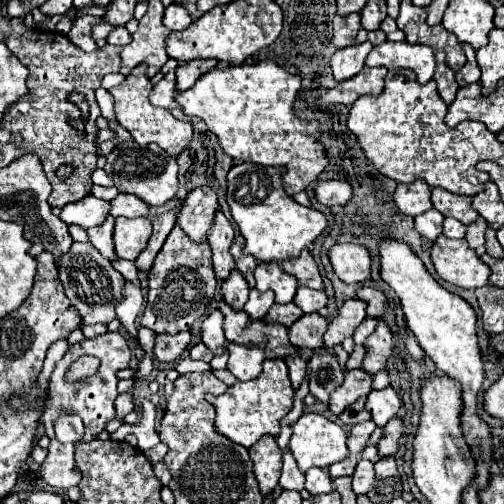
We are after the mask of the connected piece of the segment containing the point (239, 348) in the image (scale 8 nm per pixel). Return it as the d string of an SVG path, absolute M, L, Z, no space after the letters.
M228 344L228 370L240 380L258 378L264 362L264 344Z

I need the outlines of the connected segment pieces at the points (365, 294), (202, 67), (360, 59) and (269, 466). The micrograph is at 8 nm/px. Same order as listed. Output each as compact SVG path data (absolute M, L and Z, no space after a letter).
M360 286L356 290L356 298L364 300L368 304L366 312L370 318L376 318L376 316L384 314L384 310L386 310L386 296L380 290L374 290L370 286Z
M198 58L198 60L190 60L184 62L176 68L176 90L184 92L188 86L192 86L202 74L210 72L212 68L218 66L218 60L214 58Z
M368 42L336 50L330 60L334 80L344 82L344 80L350 80L352 76L356 76L364 68L364 60L370 54L370 50L372 50L372 46Z
M262 436L252 448L248 448L250 460L254 462L252 470L258 480L258 488L262 496L270 494L278 486L280 470L282 470L282 452L276 444L276 438Z

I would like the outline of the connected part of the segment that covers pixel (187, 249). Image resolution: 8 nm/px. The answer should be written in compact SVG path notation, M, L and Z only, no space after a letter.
M176 226L166 238L162 250L158 252L150 272L148 272L148 304L142 314L140 324L154 334L176 334L190 330L190 326L208 312L214 302L216 274L212 268L212 252L208 242L192 242L184 236L184 230Z

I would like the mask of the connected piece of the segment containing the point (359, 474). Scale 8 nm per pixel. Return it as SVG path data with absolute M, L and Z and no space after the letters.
M360 460L354 474L352 474L352 490L356 494L370 492L374 484L374 464L370 460Z

